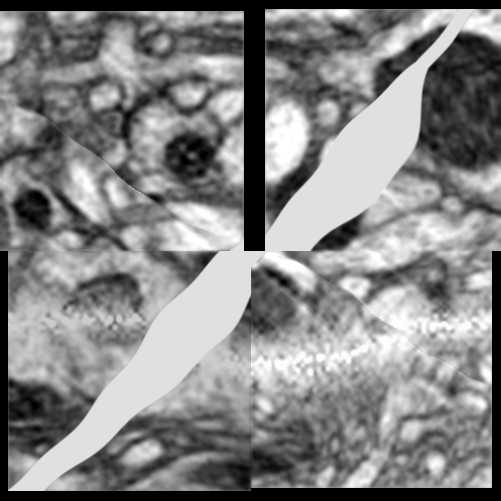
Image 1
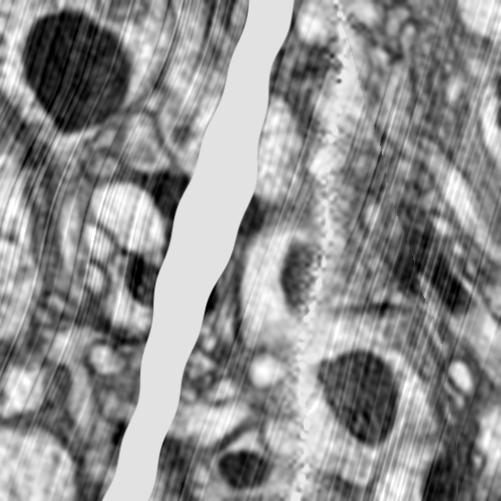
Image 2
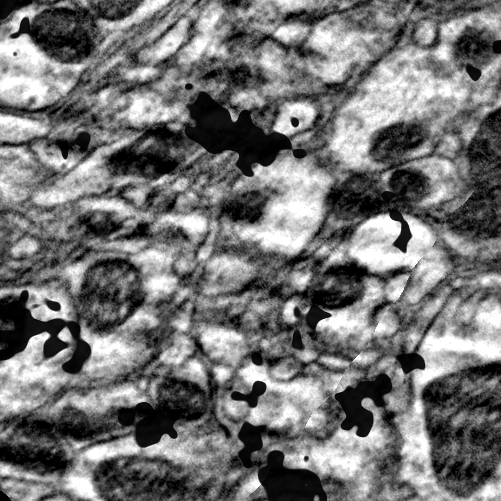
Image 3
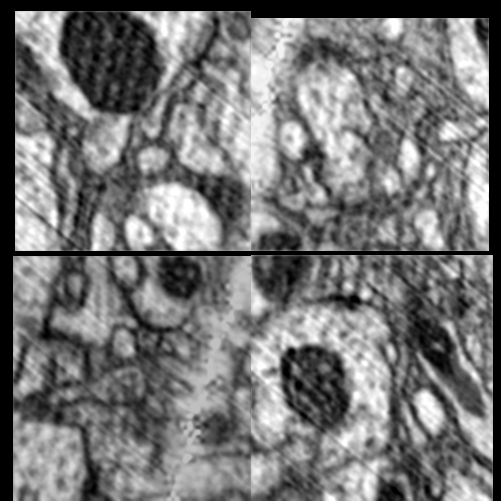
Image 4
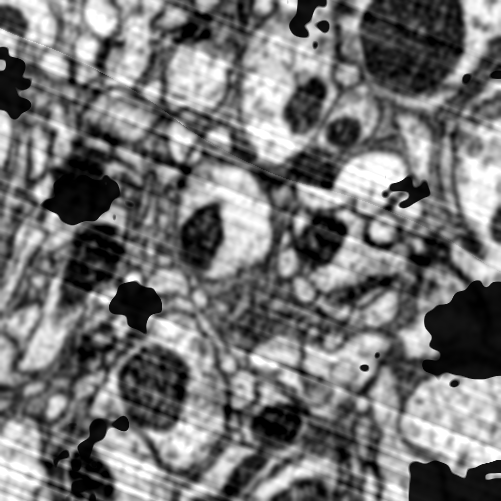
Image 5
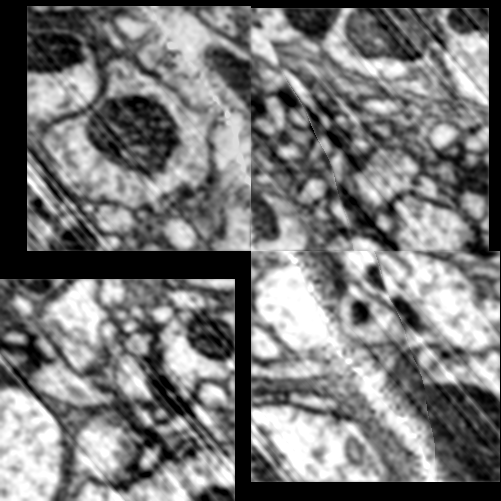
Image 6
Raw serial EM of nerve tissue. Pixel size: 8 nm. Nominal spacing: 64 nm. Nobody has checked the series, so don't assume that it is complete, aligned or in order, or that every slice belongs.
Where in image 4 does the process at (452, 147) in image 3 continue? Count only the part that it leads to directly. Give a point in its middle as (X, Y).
(200, 94)

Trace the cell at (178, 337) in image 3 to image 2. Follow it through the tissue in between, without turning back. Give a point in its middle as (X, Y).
(282, 436)

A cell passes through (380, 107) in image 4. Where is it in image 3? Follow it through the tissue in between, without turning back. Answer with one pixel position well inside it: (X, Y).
(292, 35)

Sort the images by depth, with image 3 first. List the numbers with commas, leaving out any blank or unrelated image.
3, 5, 6, 2, 1, 4

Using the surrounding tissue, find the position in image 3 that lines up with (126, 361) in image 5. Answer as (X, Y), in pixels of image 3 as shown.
(107, 257)

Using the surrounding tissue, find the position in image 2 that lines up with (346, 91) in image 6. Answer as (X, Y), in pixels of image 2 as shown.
(462, 139)

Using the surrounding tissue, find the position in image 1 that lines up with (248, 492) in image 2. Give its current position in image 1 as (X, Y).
(11, 216)

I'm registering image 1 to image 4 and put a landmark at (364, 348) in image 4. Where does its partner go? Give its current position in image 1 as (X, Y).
(212, 396)

